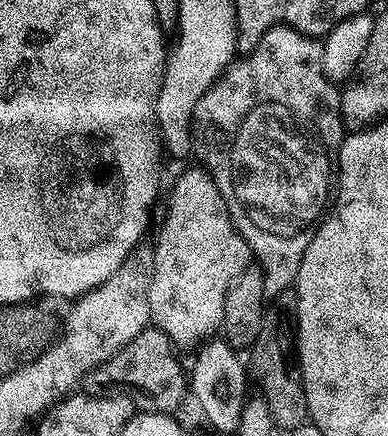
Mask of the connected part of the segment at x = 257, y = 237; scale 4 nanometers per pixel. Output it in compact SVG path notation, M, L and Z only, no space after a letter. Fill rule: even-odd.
M273 26L268 33L263 34L260 44L251 54L239 57L231 61L225 72L214 81L212 88L200 96L200 104L196 104L194 124L192 127L192 146L199 154L201 165L214 178L216 188L224 196L228 204L228 212L234 221L234 227L244 236L244 240L250 246L250 253L256 259L257 265L263 272L263 288L270 296L277 296L281 290L289 290L295 285L300 268L300 260L304 260L304 252L312 240L314 231L322 221L328 210L328 203L332 198L332 183L336 178L336 163L338 150L342 146L344 127L342 125L342 99L340 90L335 83L326 78L322 71L323 43L317 38L311 38L290 26Z

